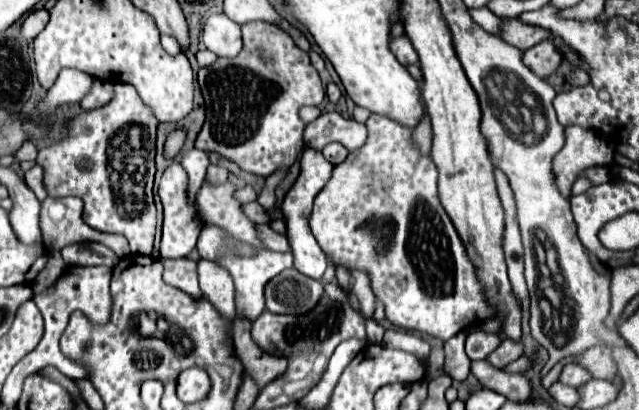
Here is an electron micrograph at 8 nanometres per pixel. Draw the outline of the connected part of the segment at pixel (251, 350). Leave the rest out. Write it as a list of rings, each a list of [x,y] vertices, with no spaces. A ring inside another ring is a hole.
[[[236,315],[234,318],[233,342],[236,354],[243,363],[245,373],[250,375],[250,377],[258,383],[258,389],[262,390],[267,384],[277,378],[278,375],[284,373],[284,369],[288,367],[288,359],[285,357],[274,357],[262,351],[252,340],[250,333],[251,325],[252,323],[250,321],[240,319],[240,317]]]

